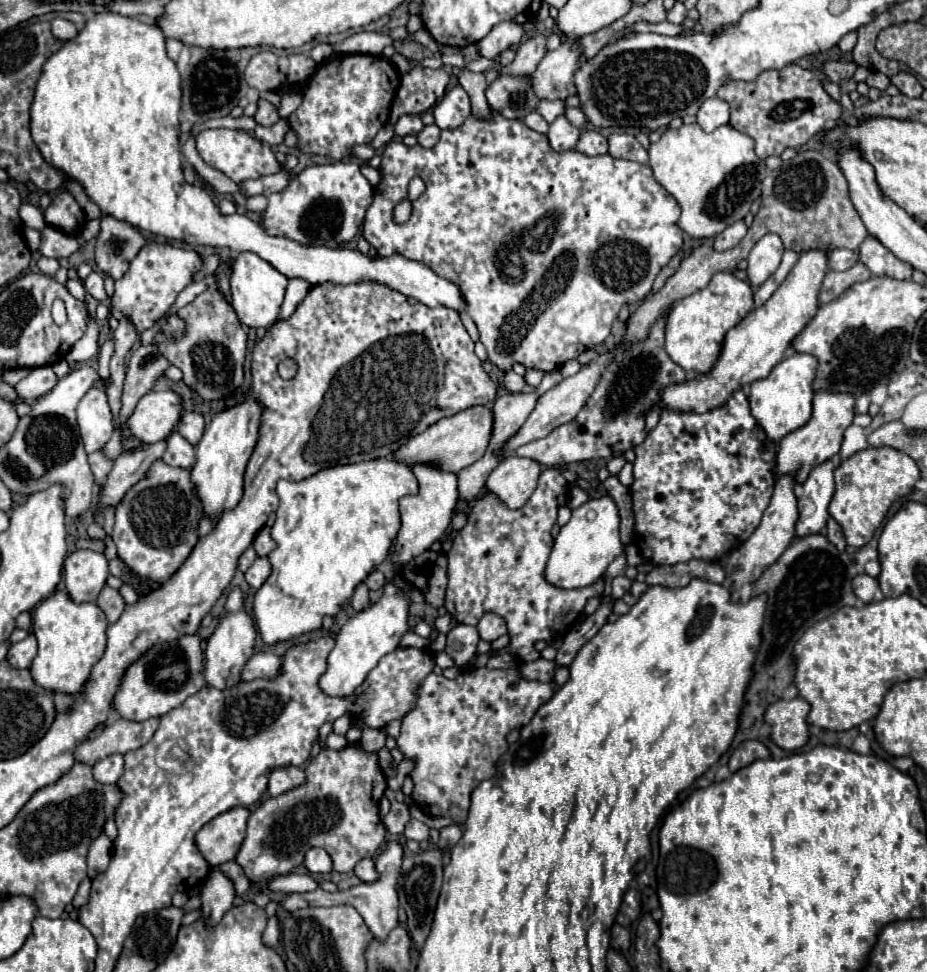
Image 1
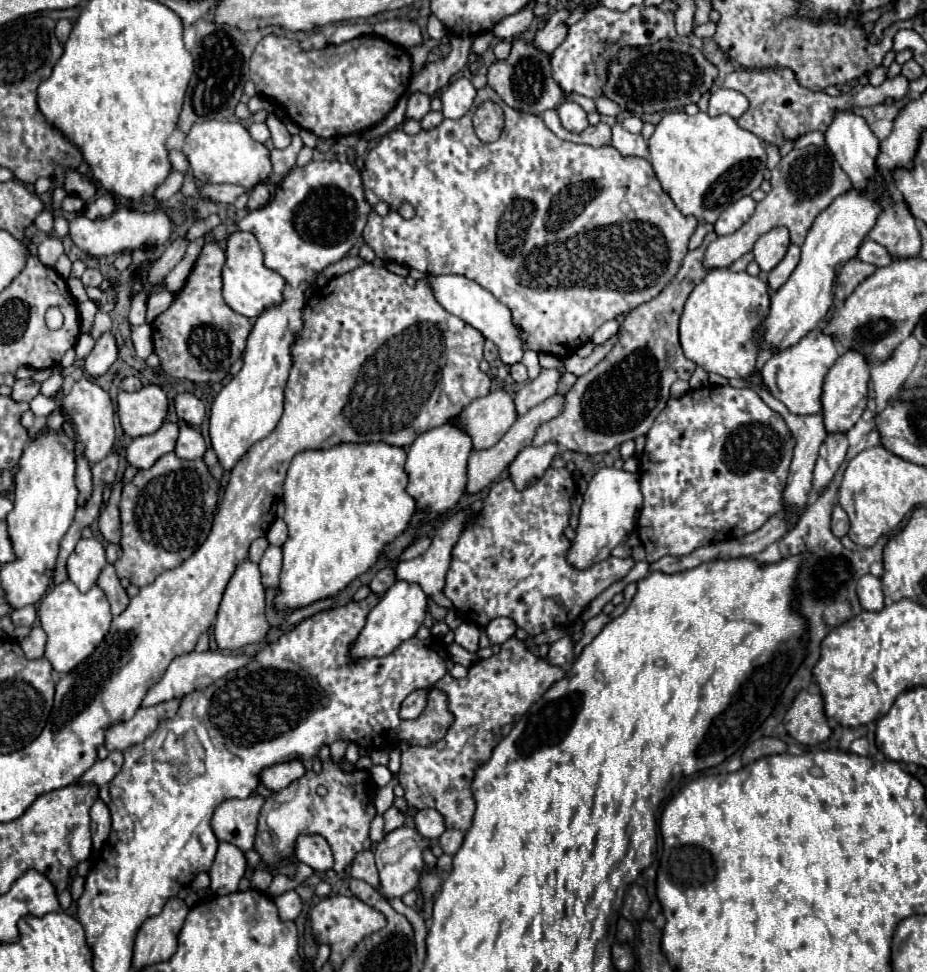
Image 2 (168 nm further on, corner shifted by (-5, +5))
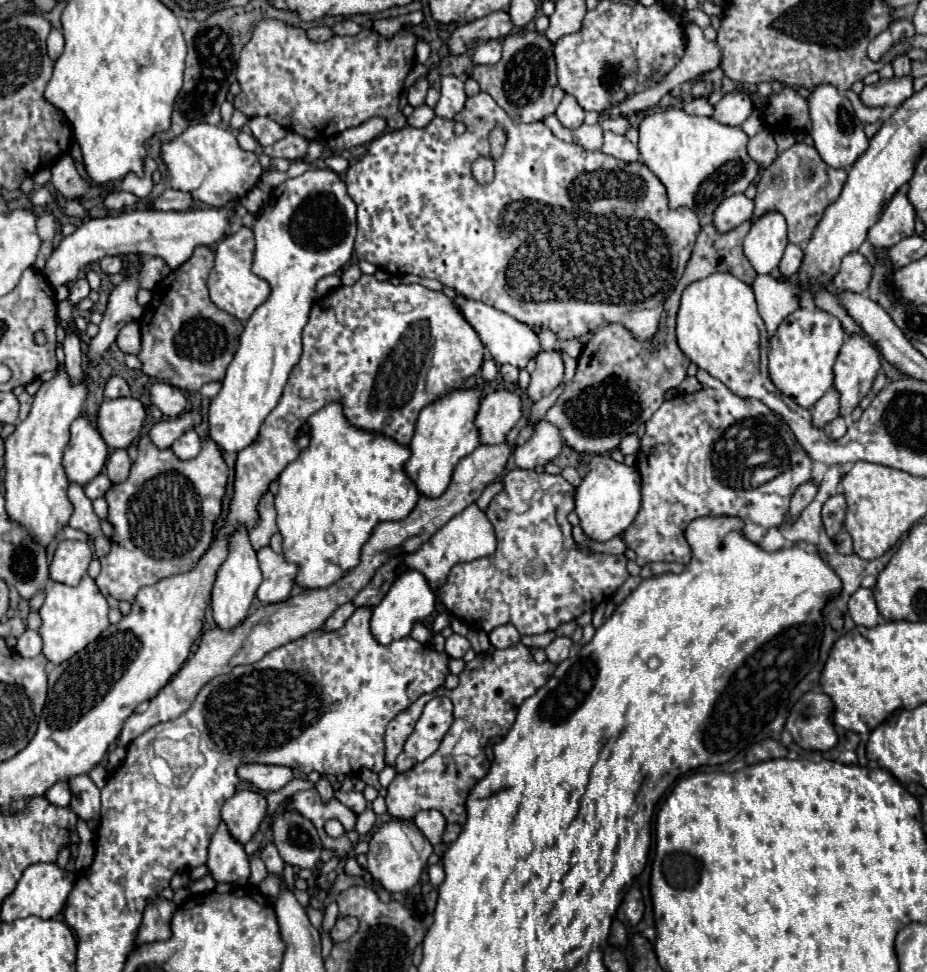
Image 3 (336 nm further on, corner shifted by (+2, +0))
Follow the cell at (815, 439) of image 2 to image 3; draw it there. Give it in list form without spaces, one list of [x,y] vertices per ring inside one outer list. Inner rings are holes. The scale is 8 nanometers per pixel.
[[[830,389],[812,409],[812,425],[824,429],[828,421],[838,417],[838,393]]]

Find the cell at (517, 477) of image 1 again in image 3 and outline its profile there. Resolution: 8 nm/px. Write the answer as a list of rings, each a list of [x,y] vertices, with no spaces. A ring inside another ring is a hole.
[[[538,423],[532,439],[514,449],[514,461],[518,469],[536,469],[538,465],[546,465],[556,459],[562,451],[562,439],[556,427],[550,423]]]

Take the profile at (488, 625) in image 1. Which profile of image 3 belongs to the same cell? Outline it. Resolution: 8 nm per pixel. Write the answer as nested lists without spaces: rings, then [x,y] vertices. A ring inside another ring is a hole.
[[[500,625],[500,627],[496,627],[494,631],[488,633],[488,637],[490,637],[490,643],[496,649],[504,649],[504,647],[516,645],[520,641],[520,633],[512,625]]]

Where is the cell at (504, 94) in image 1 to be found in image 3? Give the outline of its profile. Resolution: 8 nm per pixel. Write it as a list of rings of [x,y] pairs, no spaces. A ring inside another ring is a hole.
[[[514,31],[504,39],[502,59],[496,65],[478,65],[472,77],[480,83],[480,89],[492,95],[492,99],[516,121],[534,123],[552,115],[564,97],[564,91],[556,81],[556,63],[552,55],[554,45],[536,31]]]

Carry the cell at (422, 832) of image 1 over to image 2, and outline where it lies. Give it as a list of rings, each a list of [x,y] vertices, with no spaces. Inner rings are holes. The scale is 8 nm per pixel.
[[[419,810],[415,814],[415,826],[425,838],[439,838],[445,832],[443,816],[437,810]]]

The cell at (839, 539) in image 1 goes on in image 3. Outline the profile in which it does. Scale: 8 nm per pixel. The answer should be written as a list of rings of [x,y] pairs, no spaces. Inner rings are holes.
[[[834,495],[830,497],[824,507],[822,507],[822,521],[824,521],[824,531],[830,539],[834,539],[844,525],[844,515],[846,515],[846,501],[844,495]]]

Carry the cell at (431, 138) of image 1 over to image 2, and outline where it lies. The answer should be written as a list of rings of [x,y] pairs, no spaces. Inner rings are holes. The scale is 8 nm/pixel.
[[[431,110],[431,112],[427,112],[427,114],[421,118],[421,128],[423,128],[423,130],[431,130],[431,128],[435,128],[441,120],[443,120],[443,114]]]

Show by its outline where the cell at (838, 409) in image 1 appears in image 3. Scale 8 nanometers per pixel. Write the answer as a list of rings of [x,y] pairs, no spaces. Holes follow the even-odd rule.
[[[852,335],[844,341],[834,363],[834,389],[840,393],[842,417],[850,415],[870,393],[878,369],[878,349],[868,339]]]

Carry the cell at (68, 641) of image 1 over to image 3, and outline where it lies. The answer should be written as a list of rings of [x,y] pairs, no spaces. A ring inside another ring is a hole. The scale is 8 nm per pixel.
[[[88,575],[82,577],[78,587],[54,583],[46,591],[46,601],[38,611],[40,619],[42,619],[38,633],[44,641],[44,651],[42,651],[44,657],[48,661],[52,661],[54,665],[60,665],[62,661],[68,661],[72,655],[82,651],[88,643],[92,643],[104,631],[104,627],[110,625],[108,609],[110,607],[106,603],[104,595],[98,591],[96,583]]]

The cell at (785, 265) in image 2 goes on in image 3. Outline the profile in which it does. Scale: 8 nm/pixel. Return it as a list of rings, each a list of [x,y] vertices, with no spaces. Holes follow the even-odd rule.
[[[788,243],[786,251],[784,251],[784,255],[782,255],[782,261],[780,261],[780,265],[778,265],[780,275],[782,275],[784,279],[790,279],[790,277],[798,271],[800,261],[802,261],[802,247]]]

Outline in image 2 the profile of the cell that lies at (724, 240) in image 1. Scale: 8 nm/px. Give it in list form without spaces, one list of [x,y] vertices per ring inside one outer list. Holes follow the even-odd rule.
[[[751,196],[739,198],[739,202],[733,202],[727,210],[723,210],[723,214],[715,222],[717,236],[733,234],[743,226],[743,222],[747,222],[747,218],[751,218],[753,212],[755,212],[755,200]]]

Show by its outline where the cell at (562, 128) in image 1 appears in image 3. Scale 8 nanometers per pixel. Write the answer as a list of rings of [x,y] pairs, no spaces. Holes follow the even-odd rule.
[[[566,95],[556,109],[556,117],[566,129],[578,129],[584,123],[584,109],[576,103],[576,99]]]

